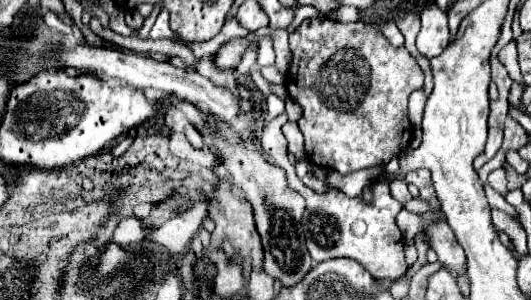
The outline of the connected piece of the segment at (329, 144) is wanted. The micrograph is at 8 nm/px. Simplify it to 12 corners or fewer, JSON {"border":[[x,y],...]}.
{"border":[[305,19],[285,87],[311,163],[387,165],[423,71],[373,25]]}

